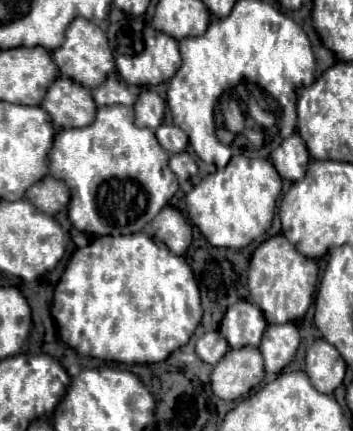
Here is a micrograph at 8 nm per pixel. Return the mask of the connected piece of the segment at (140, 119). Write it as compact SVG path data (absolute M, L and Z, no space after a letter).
M143 91L135 103L135 125L157 129L163 121L165 101L155 91Z

